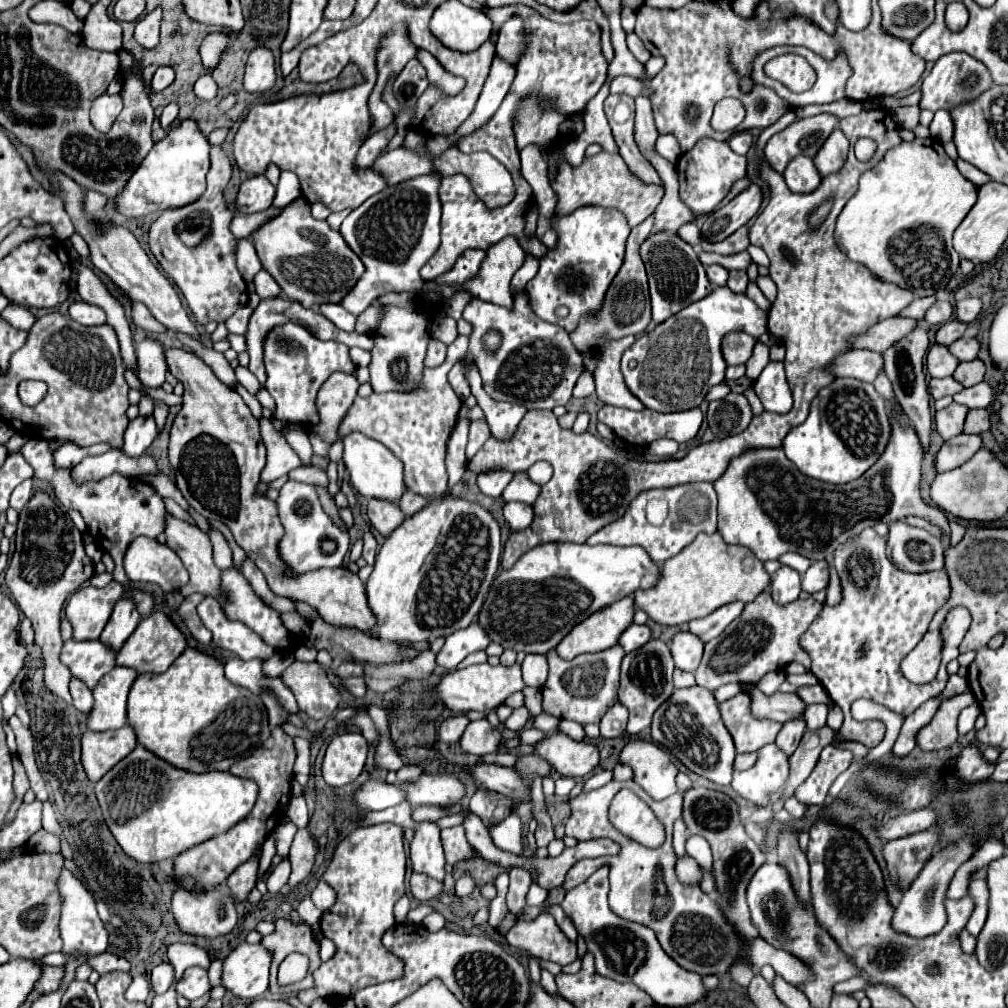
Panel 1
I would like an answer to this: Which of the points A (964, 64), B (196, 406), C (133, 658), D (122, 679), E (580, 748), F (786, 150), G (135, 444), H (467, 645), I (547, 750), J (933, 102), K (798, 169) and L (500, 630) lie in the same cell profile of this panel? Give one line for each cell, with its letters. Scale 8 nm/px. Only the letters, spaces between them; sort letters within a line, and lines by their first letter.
A J
B
C
D
E I
F
G
H
K
L

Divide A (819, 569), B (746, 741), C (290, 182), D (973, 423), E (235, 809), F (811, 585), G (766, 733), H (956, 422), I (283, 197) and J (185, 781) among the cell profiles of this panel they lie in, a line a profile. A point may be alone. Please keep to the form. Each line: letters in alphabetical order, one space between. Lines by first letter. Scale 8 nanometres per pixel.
A F
B G
C I
D
E J
H

